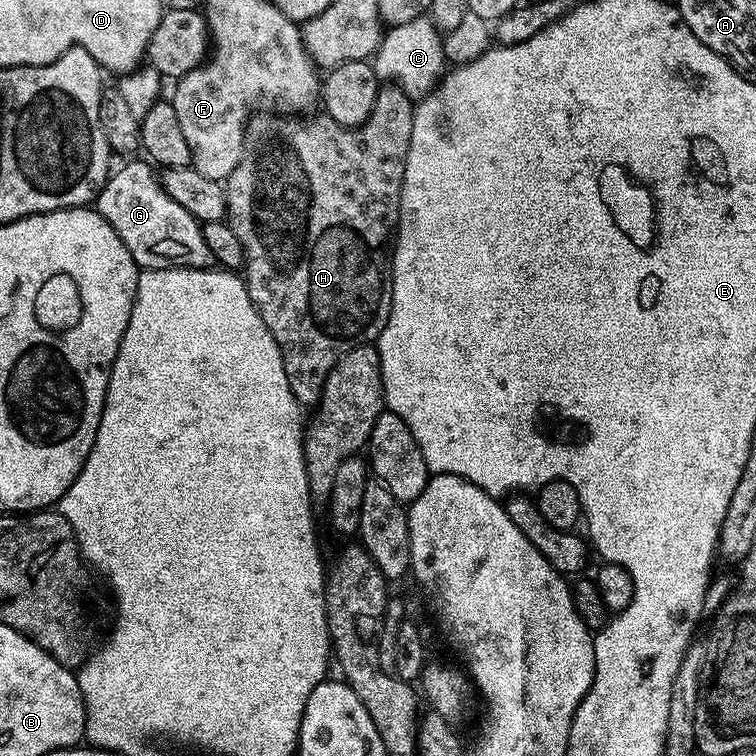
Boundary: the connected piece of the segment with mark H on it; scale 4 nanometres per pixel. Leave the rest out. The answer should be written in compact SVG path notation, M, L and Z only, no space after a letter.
M398 86L391 87L381 87L370 118L366 118L366 122L358 128L343 128L338 122L334 122L334 118L326 114L309 115L307 118L301 118L296 114L288 114L288 117L253 115L246 129L244 157L226 181L226 202L228 203L226 220L231 224L234 234L238 234L238 242L242 242L244 251L242 279L248 285L248 293L262 322L266 322L272 337L280 343L282 362L286 366L286 382L290 382L290 390L301 406L319 404L320 392L324 388L332 367L357 344L375 341L384 329L384 323L387 322L390 314L392 305L390 245L393 243L400 219L400 191L404 181L406 158L410 150L414 111L413 100Z

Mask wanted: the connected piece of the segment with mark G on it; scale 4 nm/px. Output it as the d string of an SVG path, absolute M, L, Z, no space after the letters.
M129 159L109 175L108 181L96 193L96 211L110 222L114 234L122 238L126 250L130 250L141 269L213 267L214 257L210 246L206 246L201 221L166 194L157 176L157 169L147 159Z

